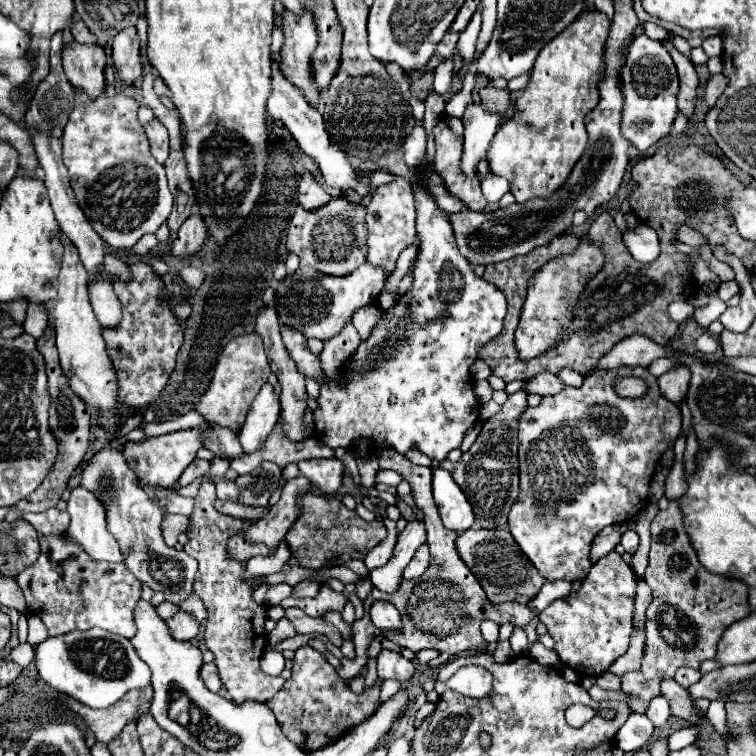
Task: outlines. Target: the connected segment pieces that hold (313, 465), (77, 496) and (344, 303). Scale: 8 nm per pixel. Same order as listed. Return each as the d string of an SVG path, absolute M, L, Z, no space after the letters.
M338 458L328 460L302 460L298 462L300 474L306 476L312 486L324 494L334 494L342 486L344 478L344 464Z
M84 486L72 490L68 500L70 528L68 534L74 538L94 560L108 560L112 563L124 562L124 554L116 544L116 538L106 528L106 512L100 500L92 496Z
M362 264L348 276L324 276L324 272L316 272L316 268L302 266L294 274L286 276L276 286L276 300L274 308L278 312L278 320L282 326L294 328L310 338L318 340L330 340L344 328L346 322L350 322L352 314L368 306L372 298L376 298L384 288L384 270L374 268L370 264Z

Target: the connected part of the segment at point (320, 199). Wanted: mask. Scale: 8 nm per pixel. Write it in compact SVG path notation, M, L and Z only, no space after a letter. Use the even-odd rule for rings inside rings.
M304 174L300 180L300 188L298 188L298 204L304 206L306 210L316 210L322 208L324 204L328 204L332 200L332 196L322 188L322 184L310 176Z

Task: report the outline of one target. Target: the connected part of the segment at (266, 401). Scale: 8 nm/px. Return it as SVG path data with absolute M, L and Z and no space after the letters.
M266 382L250 406L244 428L238 432L244 452L256 452L262 448L266 436L272 432L280 418L280 410L280 398L274 394L272 384Z

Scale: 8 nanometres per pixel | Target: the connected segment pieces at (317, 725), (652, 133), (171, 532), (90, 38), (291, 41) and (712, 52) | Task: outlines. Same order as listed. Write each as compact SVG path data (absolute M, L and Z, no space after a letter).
M310 646L298 648L292 662L292 678L286 680L284 688L276 692L276 696L266 706L274 712L284 734L292 742L300 744L304 752L314 752L318 748L324 748L326 744L336 742L346 730L350 730L374 712L380 686L366 688L360 696L354 694L328 664L328 660Z
M640 34L632 40L626 66L622 68L622 136L638 148L640 154L646 154L658 140L670 134L672 122L678 114L676 96L680 90L676 66L662 42L650 40L646 34Z
M164 514L164 520L160 524L162 530L162 538L168 546L174 546L178 542L178 534L182 530L186 530L188 526L188 518L186 516L172 516L172 514Z
M76 21L71 25L71 33L76 42L84 43L95 43L96 37L88 30L84 22Z
M306 8L304 14L296 16L294 12L282 12L282 32L284 46L280 50L282 56L282 72L284 76L298 86L306 100L316 106L320 102L320 92L316 82L312 80L310 56L316 50L316 26L312 20L312 12Z
M714 36L714 38L704 40L702 48L704 48L704 52L706 52L710 58L712 58L712 56L720 56L720 54L722 54L722 40L720 40L720 36Z

